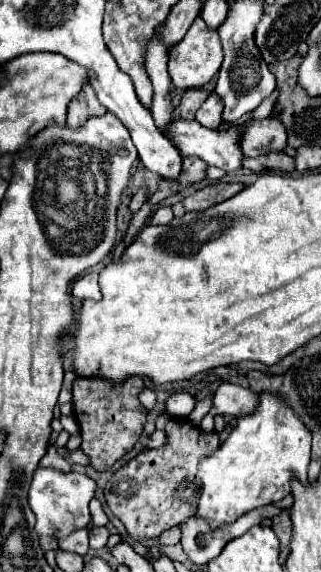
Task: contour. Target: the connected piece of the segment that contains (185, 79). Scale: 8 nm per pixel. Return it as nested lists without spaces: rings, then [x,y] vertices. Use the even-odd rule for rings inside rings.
[[[197,18],[191,24],[185,38],[171,48],[171,52],[169,52],[169,74],[171,74],[171,80],[177,88],[183,88],[183,90],[203,88],[219,72],[221,62],[223,62],[223,50],[221,50],[221,42],[219,42],[217,32],[209,30],[207,24],[201,18]]]

